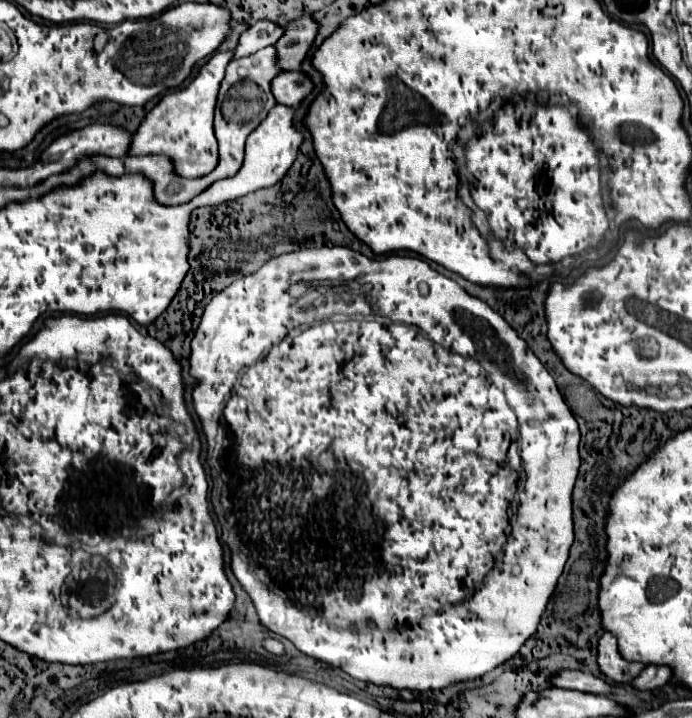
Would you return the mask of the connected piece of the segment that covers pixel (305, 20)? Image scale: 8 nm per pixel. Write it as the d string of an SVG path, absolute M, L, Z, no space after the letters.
M309 14L287 24L285 34L275 44L275 48L279 50L279 64L283 70L297 70L303 64L317 38L317 32L319 24Z

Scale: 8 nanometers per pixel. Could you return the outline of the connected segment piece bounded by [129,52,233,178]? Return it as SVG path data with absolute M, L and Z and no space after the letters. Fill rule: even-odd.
M217 52L197 74L197 78L183 90L169 92L147 114L133 136L129 154L167 154L175 160L175 170L181 176L197 178L209 174L217 166L217 138L213 134L213 114L217 94L225 78L225 68L233 60L233 52Z

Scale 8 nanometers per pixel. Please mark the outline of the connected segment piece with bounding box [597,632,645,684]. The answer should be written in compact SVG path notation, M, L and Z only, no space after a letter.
M605 632L599 640L599 658L597 658L603 674L617 684L627 684L631 680L637 678L637 674L641 674L641 670L645 668L643 662L625 662L625 658L621 658L621 652L617 650L617 640L613 638L613 634Z

